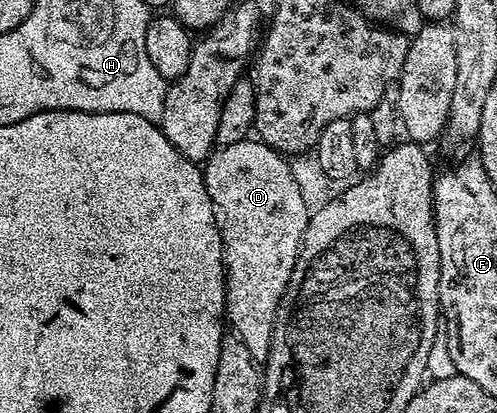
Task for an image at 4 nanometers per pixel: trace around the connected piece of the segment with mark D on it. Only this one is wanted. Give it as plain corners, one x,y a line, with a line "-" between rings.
249,138
242,142
234,142
225,148
217,147
212,155
208,157
202,168
206,190
210,194
212,204
216,208
216,214
220,221
220,237
224,243
224,311
226,313
226,320
230,325
231,331
238,338
242,338
242,343
246,345
246,350
250,350
250,354
257,362
263,362
268,358
270,338
274,334
276,311
280,305
282,294
290,282
290,274
296,265
296,259
300,253
300,243
304,241
304,231
308,225
310,215
310,207
308,208
307,202
304,201
304,192
300,189
300,184
296,181
296,176
292,173
291,166
284,160
287,159
281,153
275,152
270,145
263,144
258,138

